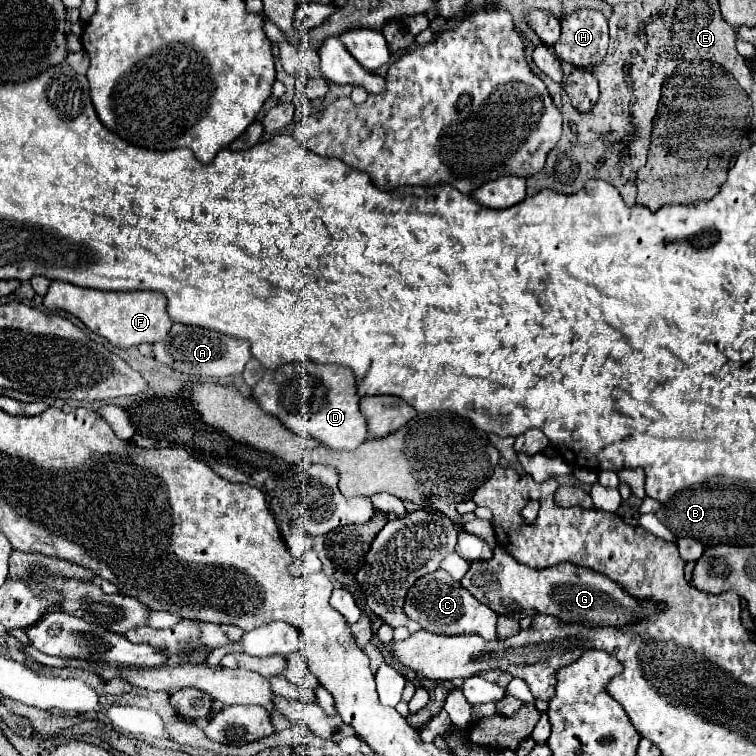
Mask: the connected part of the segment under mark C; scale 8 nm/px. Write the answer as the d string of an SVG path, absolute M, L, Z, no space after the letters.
M437 569L433 573L427 573L425 577L419 577L415 585L409 589L405 603L403 603L403 613L421 623L421 627L429 633L437 635L457 635L457 633L481 633L485 639L497 637L495 633L495 623L497 623L497 613L479 603L459 581L455 581L449 573L443 569Z

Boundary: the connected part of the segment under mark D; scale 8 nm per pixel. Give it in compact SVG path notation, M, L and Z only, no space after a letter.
M301 359L281 365L273 371L269 369L253 387L253 397L261 401L261 407L267 413L273 413L287 429L317 437L329 449L351 451L369 437L365 415L359 409L361 397L357 395L355 373L345 365L321 365L309 359Z

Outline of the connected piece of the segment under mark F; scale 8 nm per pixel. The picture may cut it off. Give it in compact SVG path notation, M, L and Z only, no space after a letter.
M53 281L43 305L51 311L65 309L79 317L87 329L105 337L117 347L133 347L139 343L157 343L165 339L173 321L167 315L167 297L159 291L97 291L87 287L77 287L65 281Z

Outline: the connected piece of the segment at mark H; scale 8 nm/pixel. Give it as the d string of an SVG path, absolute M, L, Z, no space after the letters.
M577 9L561 19L561 35L555 53L575 65L591 69L607 53L607 17L597 9Z

